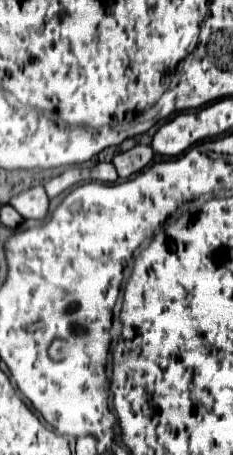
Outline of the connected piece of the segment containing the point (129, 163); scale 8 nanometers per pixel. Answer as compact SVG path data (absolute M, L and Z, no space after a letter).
M137 144L135 148L117 154L113 158L113 164L119 170L121 178L131 178L133 174L141 172L151 160L153 160L153 148L145 144Z

